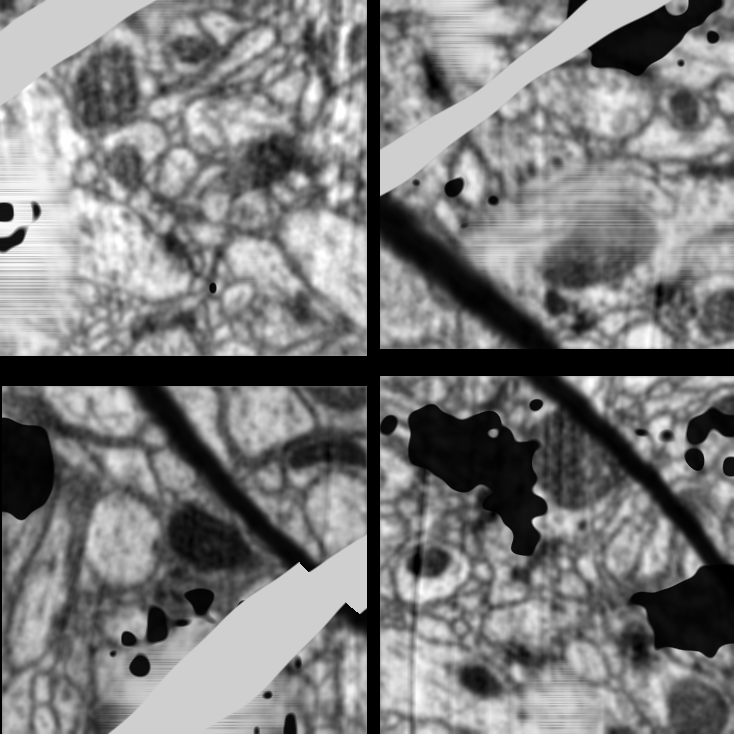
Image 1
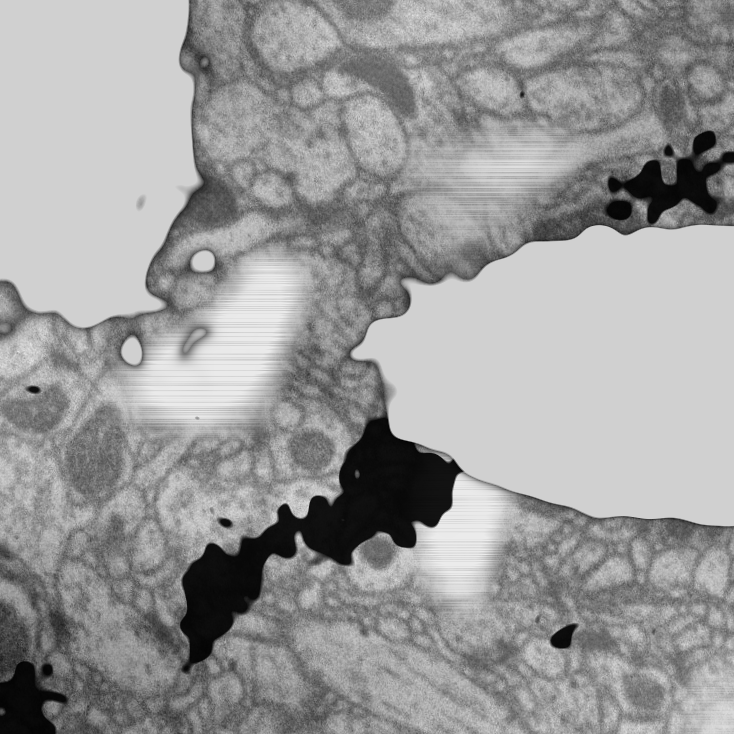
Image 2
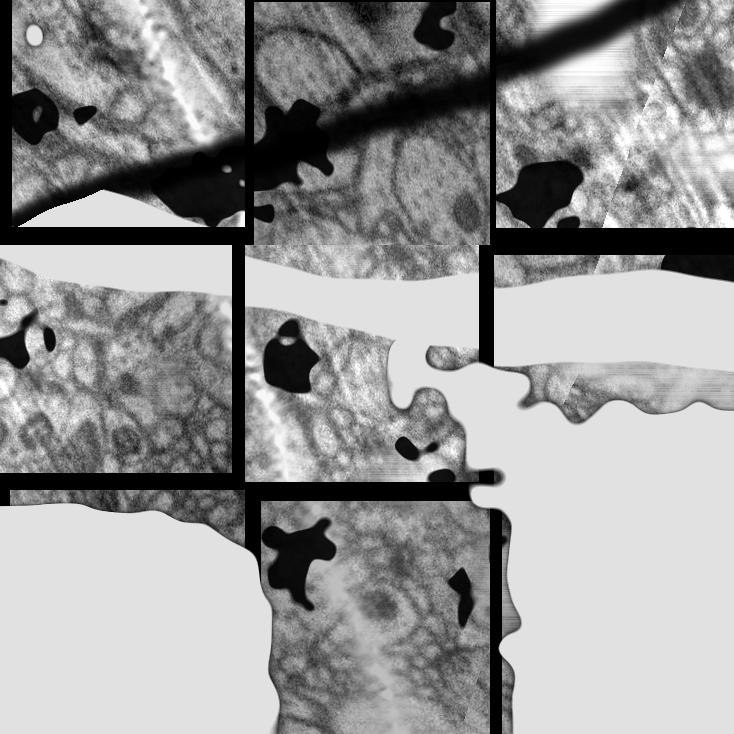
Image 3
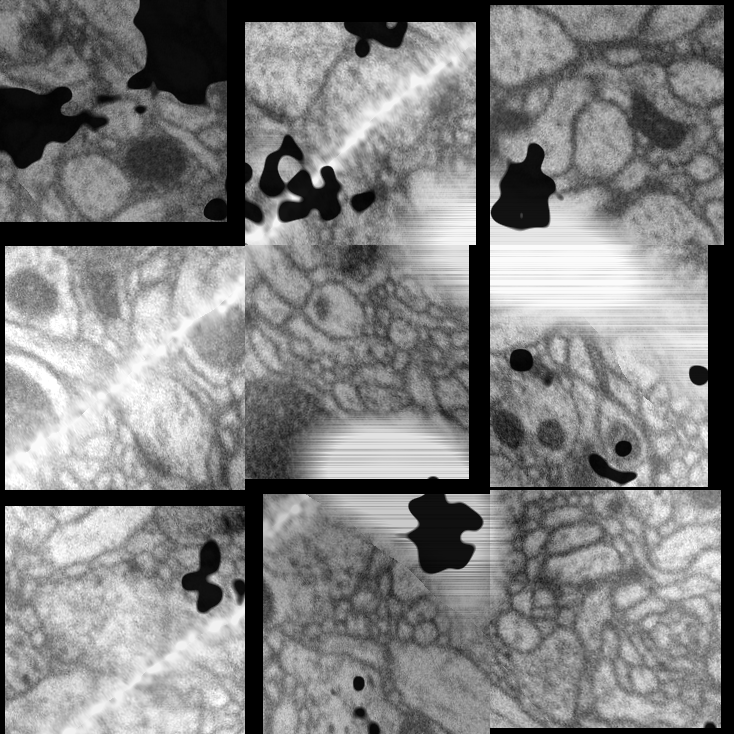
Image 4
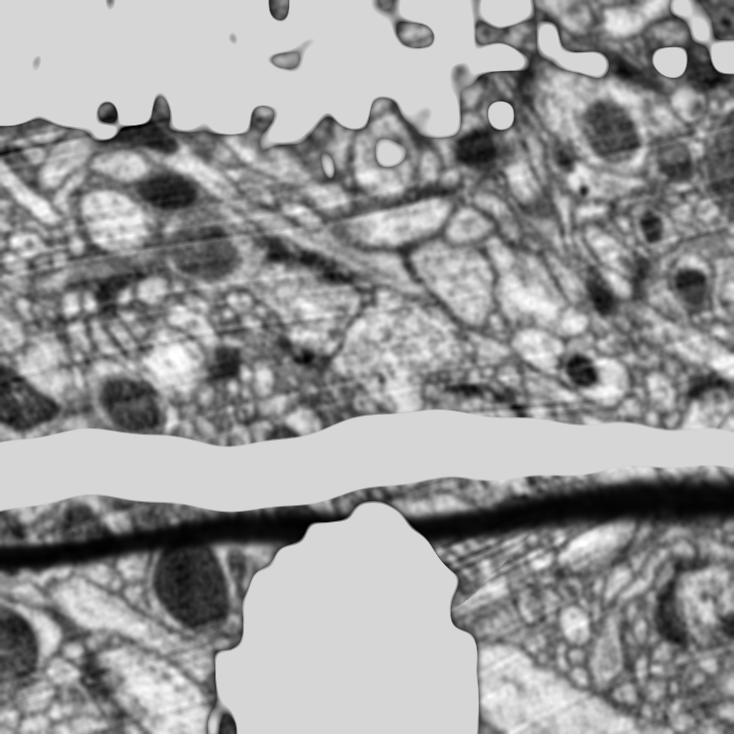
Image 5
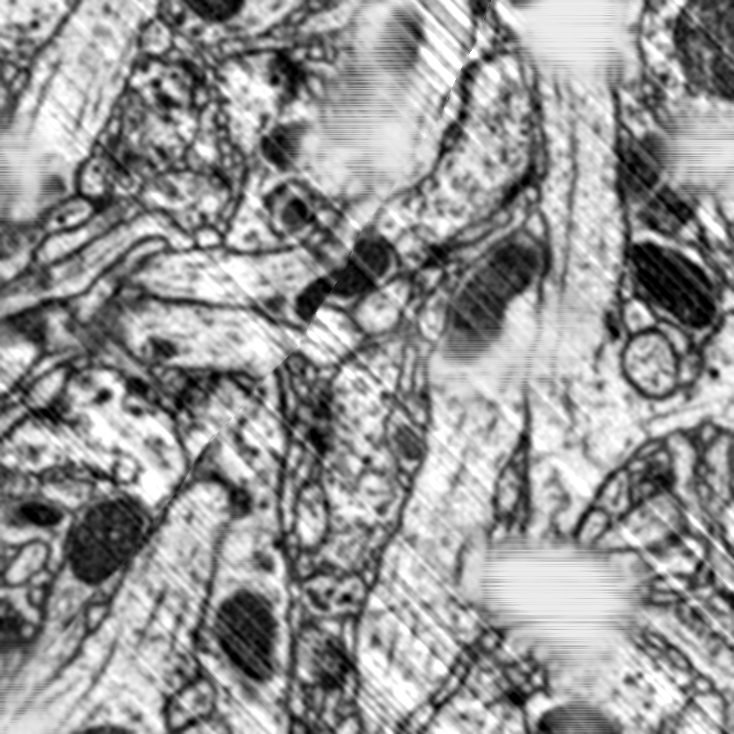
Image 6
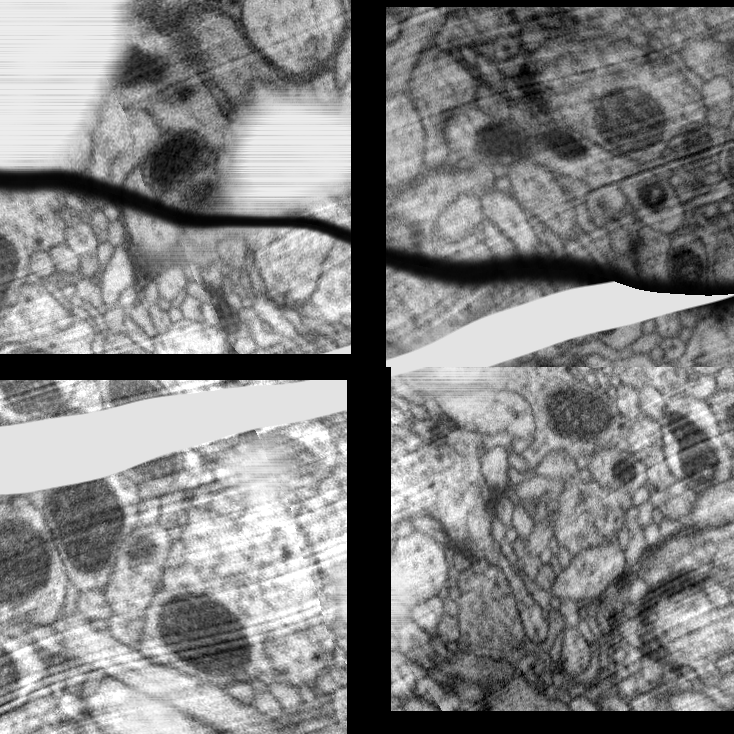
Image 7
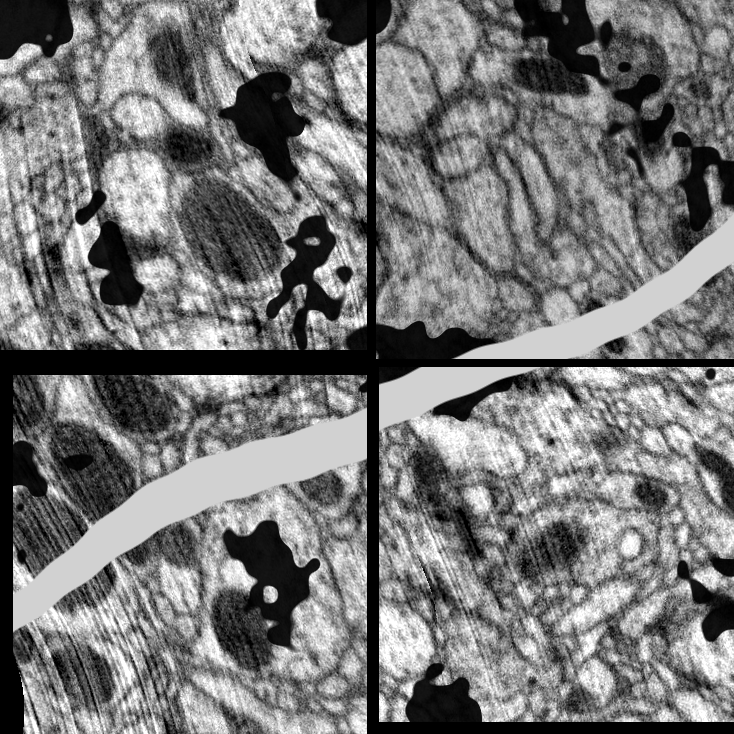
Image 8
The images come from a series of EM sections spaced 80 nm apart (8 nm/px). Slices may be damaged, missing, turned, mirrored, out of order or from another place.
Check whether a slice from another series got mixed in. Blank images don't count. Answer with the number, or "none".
6

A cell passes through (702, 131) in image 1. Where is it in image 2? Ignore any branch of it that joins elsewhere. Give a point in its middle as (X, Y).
(646, 133)

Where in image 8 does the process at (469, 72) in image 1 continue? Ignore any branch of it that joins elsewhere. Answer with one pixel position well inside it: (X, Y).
(438, 25)

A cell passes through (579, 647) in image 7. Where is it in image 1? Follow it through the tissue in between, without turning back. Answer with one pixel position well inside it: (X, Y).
(586, 660)

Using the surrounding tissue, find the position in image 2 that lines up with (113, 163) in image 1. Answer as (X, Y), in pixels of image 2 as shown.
(95, 533)

